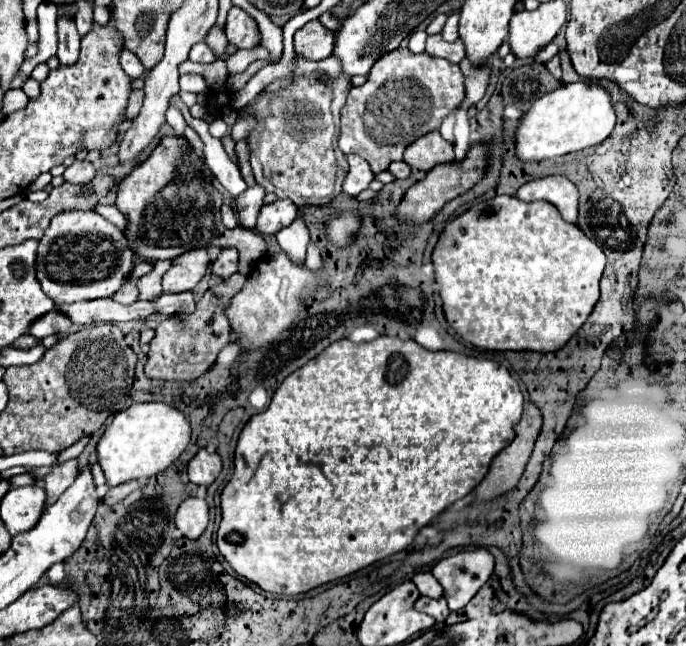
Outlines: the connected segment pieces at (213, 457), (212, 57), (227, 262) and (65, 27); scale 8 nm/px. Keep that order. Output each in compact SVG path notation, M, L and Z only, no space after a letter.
M199 449L199 453L191 459L187 473L189 473L191 483L209 487L217 479L217 475L221 473L221 467L223 467L221 457L217 453L209 453L207 449Z
M197 43L197 45L193 45L189 59L199 61L199 63L213 63L213 61L217 61L217 55L213 53L213 49L207 43Z
M223 249L217 261L211 265L211 273L215 273L221 279L231 277L237 273L237 251L235 249Z
M59 17L57 21L59 27L59 51L57 57L61 61L61 65L73 65L79 57L79 33L73 25L73 19L69 17Z

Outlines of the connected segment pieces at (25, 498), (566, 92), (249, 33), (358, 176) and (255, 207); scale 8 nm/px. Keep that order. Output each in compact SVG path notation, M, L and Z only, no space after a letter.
M39 485L13 487L1 501L1 519L13 533L25 533L37 525L45 501L45 489Z
M577 81L537 99L517 129L517 157L543 161L603 143L617 125L617 113L609 91L593 81Z
M231 7L227 15L227 27L225 35L229 43L237 45L239 49L253 49L261 43L261 33L253 17L249 17L243 9Z
M347 155L349 161L349 173L343 181L343 193L347 193L349 197L357 197L361 191L365 191L369 187L369 183L375 179L371 167L363 161L363 157L357 155Z
M259 185L249 187L245 193L241 193L237 197L237 211L239 211L237 215L239 215L239 225L241 227L245 227L245 229L255 227L259 209L263 205L263 197L265 197L265 191L259 189Z

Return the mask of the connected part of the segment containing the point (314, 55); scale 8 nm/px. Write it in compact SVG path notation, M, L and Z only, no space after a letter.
M319 19L309 21L295 33L295 51L311 61L321 61L333 53L335 33L325 29Z

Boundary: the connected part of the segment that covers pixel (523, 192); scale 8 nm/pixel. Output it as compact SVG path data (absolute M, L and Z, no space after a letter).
M551 175L551 177L529 181L517 191L517 197L521 201L541 201L541 199L549 201L559 209L561 217L567 223L577 223L579 191L567 177Z

